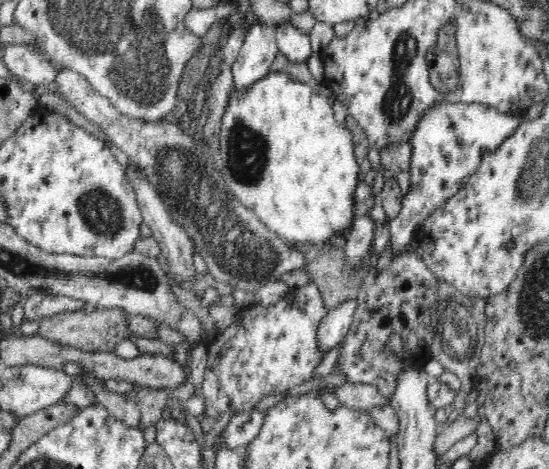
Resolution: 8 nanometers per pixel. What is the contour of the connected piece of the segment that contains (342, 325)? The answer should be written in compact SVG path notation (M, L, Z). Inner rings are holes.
M349 299L327 313L317 329L318 350L326 353L337 343L344 341L354 318L356 307L356 299Z

